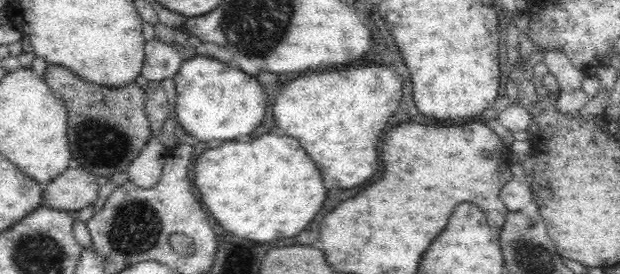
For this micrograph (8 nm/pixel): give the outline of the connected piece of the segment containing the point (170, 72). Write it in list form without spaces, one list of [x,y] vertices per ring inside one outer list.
[[[159,39],[146,42],[146,55],[143,58],[143,78],[149,81],[160,82],[165,78],[173,78],[181,66],[181,58],[173,46],[163,43]]]

